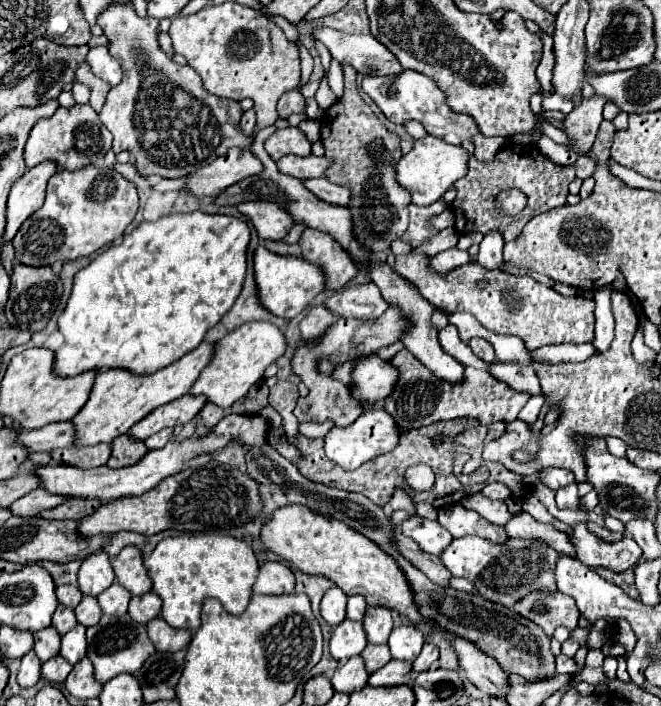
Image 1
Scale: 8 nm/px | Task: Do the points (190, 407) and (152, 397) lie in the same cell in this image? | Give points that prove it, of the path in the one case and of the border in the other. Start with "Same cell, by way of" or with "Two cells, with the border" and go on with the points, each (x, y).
Two cells, with the border (128, 433), (134, 425), (137, 425), (137, 422), (140, 422), (147, 414), (152, 413), (159, 406), (164, 406), (190, 393)

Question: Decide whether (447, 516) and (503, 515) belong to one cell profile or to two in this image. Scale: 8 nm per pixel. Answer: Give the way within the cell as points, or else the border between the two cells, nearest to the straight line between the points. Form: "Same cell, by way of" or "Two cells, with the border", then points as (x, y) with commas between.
Two cells, with the border (461, 503), (465, 508), (475, 510), (475, 512), (481, 514), (481, 516), (489, 520), (489, 522), (503, 524)

